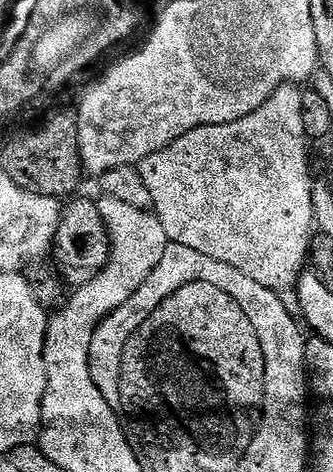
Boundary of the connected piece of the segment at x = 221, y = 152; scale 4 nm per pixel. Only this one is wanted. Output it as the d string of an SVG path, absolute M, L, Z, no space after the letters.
M294 83L284 84L271 95L270 99L265 102L265 106L261 106L253 114L249 114L237 122L229 122L221 126L201 126L197 130L189 130L189 134L185 134L169 146L165 146L165 150L145 158L141 165L145 184L149 186L149 192L155 199L154 211L161 214L168 237L174 243L184 244L190 249L201 250L201 254L209 254L209 258L217 258L217 262L225 262L229 266L241 270L241 274L249 274L249 278L261 282L261 286L276 290L294 289L298 285L300 276L308 267L307 255L311 252L311 239L317 236L315 207L313 206L313 194L317 184L316 181L311 181L311 160L307 157L309 137L306 132L305 110L303 109L304 93L295 88L298 87Z

